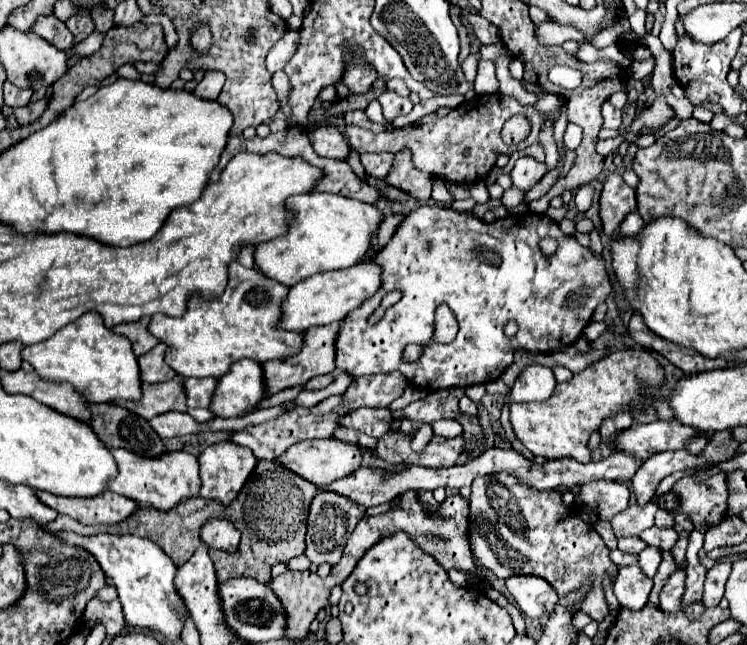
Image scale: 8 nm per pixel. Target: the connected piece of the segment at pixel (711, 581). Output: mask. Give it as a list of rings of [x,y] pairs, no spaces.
[[[719,560],[709,572],[705,580],[705,594],[703,594],[703,604],[705,606],[717,606],[719,600],[723,598],[723,586],[727,580],[727,574],[731,572],[731,562],[729,560]]]

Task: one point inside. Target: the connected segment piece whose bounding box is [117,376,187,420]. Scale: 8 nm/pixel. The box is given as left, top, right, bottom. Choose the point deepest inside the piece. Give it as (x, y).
(157, 398)

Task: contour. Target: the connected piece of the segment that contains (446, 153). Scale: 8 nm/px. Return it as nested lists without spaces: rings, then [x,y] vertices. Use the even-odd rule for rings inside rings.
[[[497,92],[497,94],[475,96],[473,100],[463,102],[461,106],[453,108],[443,118],[431,120],[431,116],[425,116],[417,124],[411,124],[411,126],[395,130],[395,132],[373,134],[373,132],[357,128],[357,126],[347,126],[345,134],[347,134],[351,148],[357,150],[359,154],[363,154],[363,152],[399,152],[403,148],[409,148],[413,152],[413,164],[419,170],[429,172],[429,174],[443,174],[447,180],[457,182],[457,184],[473,184],[473,182],[479,182],[489,172],[489,168],[491,168],[489,154],[495,150],[495,146],[497,146],[497,152],[511,154],[515,150],[537,144],[539,142],[537,134],[539,134],[541,122],[543,122],[543,118],[531,106],[523,106],[515,98],[503,96]],[[491,114],[497,114],[497,122],[491,118]],[[517,114],[523,114],[529,118],[531,132],[521,144],[507,146],[501,140],[501,128],[511,116],[517,116]],[[465,150],[469,150],[469,164],[467,166],[465,166],[465,156],[463,156]]]

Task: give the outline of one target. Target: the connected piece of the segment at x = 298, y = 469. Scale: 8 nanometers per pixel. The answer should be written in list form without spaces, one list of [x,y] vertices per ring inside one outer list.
[[[335,438],[329,440],[305,440],[299,444],[293,444],[283,456],[279,456],[279,462],[293,470],[295,474],[303,476],[305,480],[317,484],[319,488],[325,488],[345,476],[349,476],[349,472],[355,472],[361,466],[363,460],[363,448],[359,444],[347,444],[347,442],[339,442]]]

